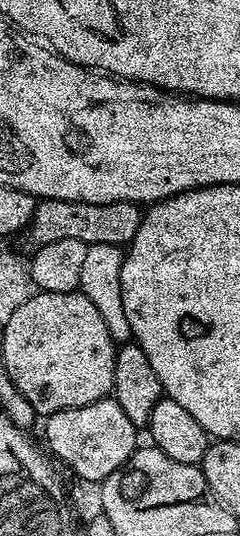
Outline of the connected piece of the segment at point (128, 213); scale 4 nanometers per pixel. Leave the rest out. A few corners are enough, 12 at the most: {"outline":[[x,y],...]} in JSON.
{"outline":[[37,201],[33,247],[54,240],[127,247],[134,202]]}

